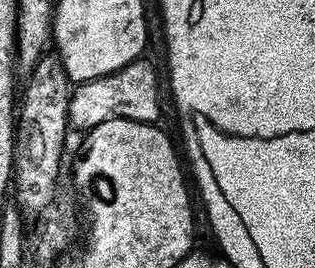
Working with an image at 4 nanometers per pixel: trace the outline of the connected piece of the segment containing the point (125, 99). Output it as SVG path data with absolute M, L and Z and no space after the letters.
M139 57L131 61L128 65L124 65L119 71L114 71L110 75L102 75L99 79L90 79L87 83L77 84L70 92L70 121L69 126L74 129L80 129L76 127L83 127L83 129L89 129L100 125L100 121L112 121L113 119L131 119L132 121L140 121L141 123L153 123L157 124L158 114L162 111L162 95L164 99L164 91L158 88L158 71L152 64L146 60L146 57Z

